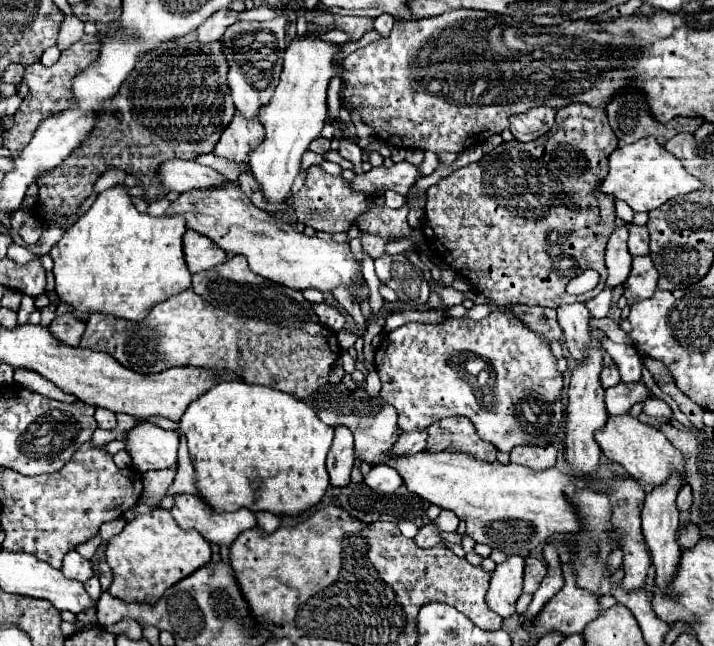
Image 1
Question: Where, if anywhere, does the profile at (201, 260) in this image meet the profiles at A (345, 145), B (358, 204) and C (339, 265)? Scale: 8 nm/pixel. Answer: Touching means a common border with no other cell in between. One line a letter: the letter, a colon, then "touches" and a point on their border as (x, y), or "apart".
A: apart
B: apart
C: touches (209, 237)

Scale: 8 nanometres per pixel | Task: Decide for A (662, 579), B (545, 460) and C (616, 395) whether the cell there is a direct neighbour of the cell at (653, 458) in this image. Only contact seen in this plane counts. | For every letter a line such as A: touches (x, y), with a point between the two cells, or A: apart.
A: touches (669, 476)
B: apart
C: touches (619, 415)

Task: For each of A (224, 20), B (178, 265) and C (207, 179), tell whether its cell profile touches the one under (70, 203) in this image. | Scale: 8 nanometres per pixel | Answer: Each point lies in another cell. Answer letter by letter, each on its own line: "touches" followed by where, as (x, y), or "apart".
A: touches (204, 42)
B: touches (72, 225)
C: touches (168, 161)

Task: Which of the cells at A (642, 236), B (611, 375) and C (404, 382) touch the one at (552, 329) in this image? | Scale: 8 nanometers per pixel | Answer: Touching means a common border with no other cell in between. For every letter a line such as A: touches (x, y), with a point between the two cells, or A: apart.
A: apart
B: apart
C: touches (526, 325)

